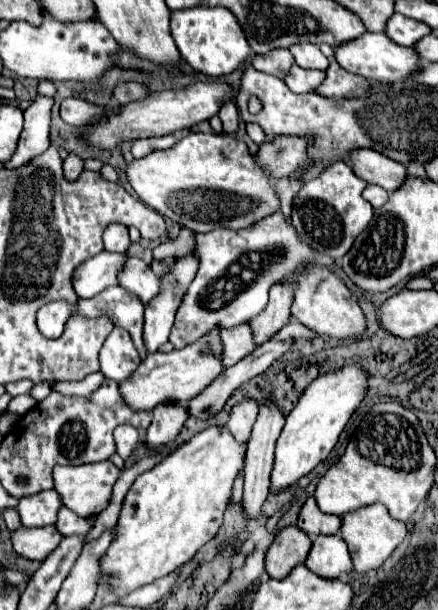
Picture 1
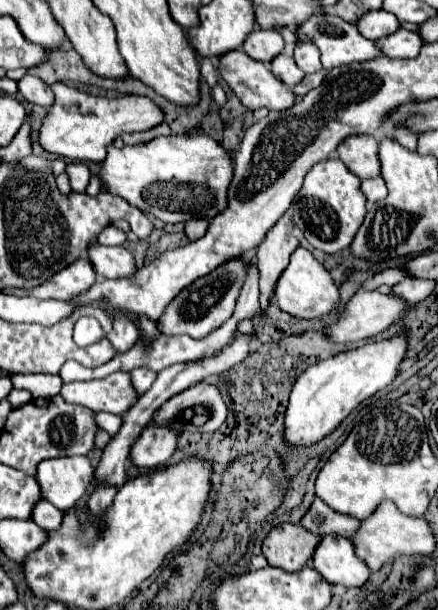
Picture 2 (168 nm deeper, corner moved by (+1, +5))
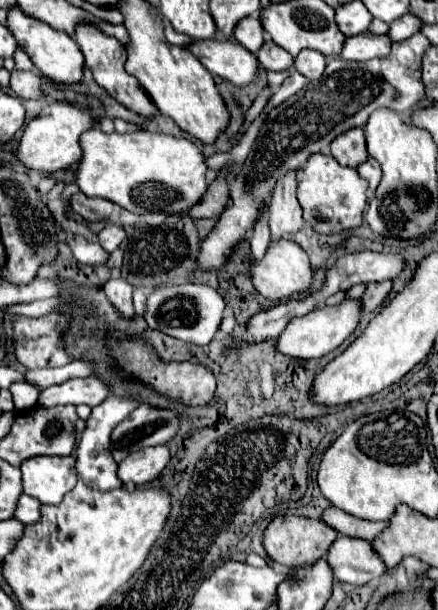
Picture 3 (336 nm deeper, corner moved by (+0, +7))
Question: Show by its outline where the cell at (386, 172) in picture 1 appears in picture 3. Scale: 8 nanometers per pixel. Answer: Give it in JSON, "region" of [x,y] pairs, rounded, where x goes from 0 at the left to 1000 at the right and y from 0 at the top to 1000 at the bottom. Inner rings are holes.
{"region":[[[824,208],[797,211],[788,218],[779,218],[779,225],[756,231],[756,254],[792,274],[815,274],[833,257],[838,257],[838,244],[833,244],[833,218]]]}

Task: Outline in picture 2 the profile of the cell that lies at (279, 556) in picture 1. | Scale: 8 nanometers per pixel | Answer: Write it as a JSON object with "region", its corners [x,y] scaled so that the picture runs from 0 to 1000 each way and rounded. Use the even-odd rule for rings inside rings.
{"region":[[[648,857],[616,870],[598,890],[598,907],[612,916],[612,926],[648,936],[685,936],[721,900],[731,880],[699,870],[689,861]]]}

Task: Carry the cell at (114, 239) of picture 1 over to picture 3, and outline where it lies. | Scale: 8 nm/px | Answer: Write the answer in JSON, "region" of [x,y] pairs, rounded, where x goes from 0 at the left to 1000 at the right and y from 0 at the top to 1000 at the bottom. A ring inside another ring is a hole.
{"region":[[[244,366],[244,369],[221,382],[221,392],[226,392],[226,402],[231,402],[244,415],[258,415],[258,411],[290,392],[290,382],[281,379],[276,369]]]}

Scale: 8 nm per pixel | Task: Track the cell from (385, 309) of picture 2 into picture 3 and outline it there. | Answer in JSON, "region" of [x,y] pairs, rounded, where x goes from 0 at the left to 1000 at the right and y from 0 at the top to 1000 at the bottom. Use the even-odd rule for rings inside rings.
{"region":[[[783,493],[760,503],[728,503],[715,513],[692,520],[669,520],[642,549],[628,552],[628,572],[669,589],[724,589],[760,575],[792,556],[824,523],[824,497],[820,493]]]}

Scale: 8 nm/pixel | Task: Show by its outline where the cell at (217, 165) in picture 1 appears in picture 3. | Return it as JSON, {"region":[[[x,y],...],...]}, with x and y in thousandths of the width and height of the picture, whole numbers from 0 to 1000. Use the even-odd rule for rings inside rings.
{"region":[[[212,208],[185,221],[180,238],[189,248],[171,280],[171,300],[180,303],[180,313],[194,316],[199,323],[231,323],[258,330],[299,349],[363,346],[390,352],[395,346],[418,346],[441,339],[441,333],[450,333],[473,313],[468,257],[427,228],[368,221],[368,218],[331,218],[331,215],[308,215],[285,221],[235,218],[226,208]]]}

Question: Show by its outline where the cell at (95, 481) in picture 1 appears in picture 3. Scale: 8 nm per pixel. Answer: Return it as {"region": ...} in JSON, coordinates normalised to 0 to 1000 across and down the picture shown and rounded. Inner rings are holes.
{"region":[[[66,749],[48,759],[53,808],[98,828],[130,828],[171,795],[167,749]]]}

